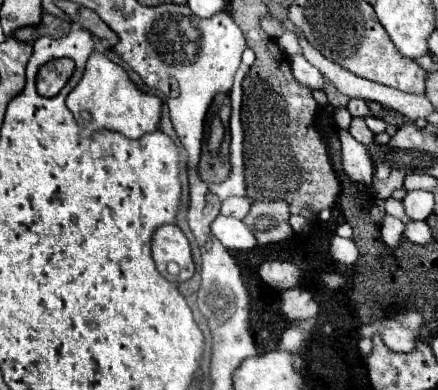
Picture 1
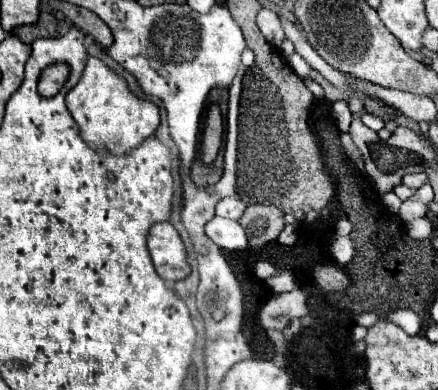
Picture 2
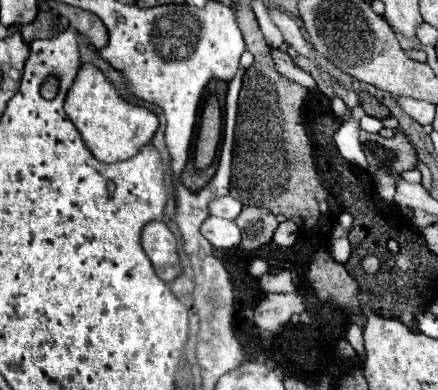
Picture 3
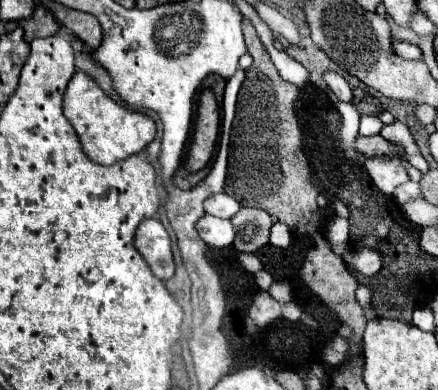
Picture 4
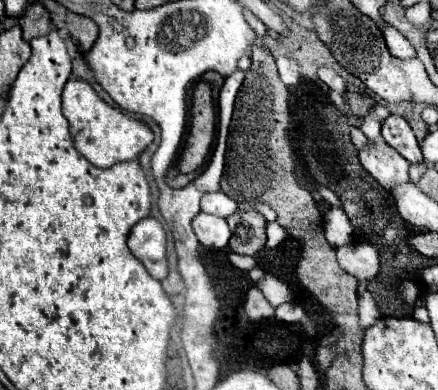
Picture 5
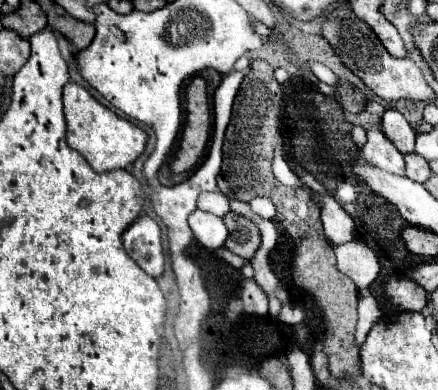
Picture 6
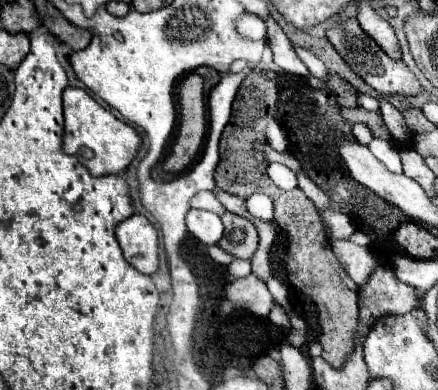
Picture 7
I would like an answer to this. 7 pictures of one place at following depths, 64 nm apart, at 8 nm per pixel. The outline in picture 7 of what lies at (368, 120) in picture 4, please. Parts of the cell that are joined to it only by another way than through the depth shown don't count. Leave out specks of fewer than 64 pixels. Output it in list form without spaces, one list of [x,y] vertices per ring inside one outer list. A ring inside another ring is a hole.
[[[372,138],[368,144],[368,150],[394,174],[402,174],[402,160],[400,160],[400,150],[394,144],[388,144],[380,138]]]

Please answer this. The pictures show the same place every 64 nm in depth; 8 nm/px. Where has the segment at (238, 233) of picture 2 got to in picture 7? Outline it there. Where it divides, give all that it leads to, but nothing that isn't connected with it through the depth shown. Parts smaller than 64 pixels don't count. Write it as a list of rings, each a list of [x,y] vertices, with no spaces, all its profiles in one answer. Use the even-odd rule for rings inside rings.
[[[190,210],[188,216],[186,216],[186,222],[188,222],[190,234],[198,242],[202,242],[206,246],[218,244],[222,240],[222,236],[224,236],[222,220],[214,212],[208,212],[208,210]]]

